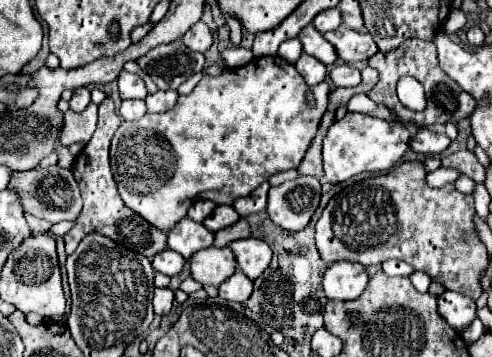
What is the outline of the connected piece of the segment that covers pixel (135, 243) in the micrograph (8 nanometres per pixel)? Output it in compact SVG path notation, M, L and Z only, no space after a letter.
M105 99L99 105L99 123L97 129L91 137L91 141L83 147L83 151L77 155L75 163L73 163L73 173L75 179L81 187L81 197L83 197L83 211L79 215L79 219L75 221L75 225L65 233L65 251L67 255L73 253L73 249L79 245L79 241L87 235L87 233L105 233L105 237L111 237L111 241L137 251L141 255L145 255L147 259L153 259L157 253L161 253L167 247L167 233L161 229L155 229L153 225L149 225L147 221L143 221L143 217L139 217L135 211L127 209L127 205L123 203L123 199L119 197L111 167L109 167L109 143L111 137L115 133L115 129L123 123L123 119L117 115L113 101Z

